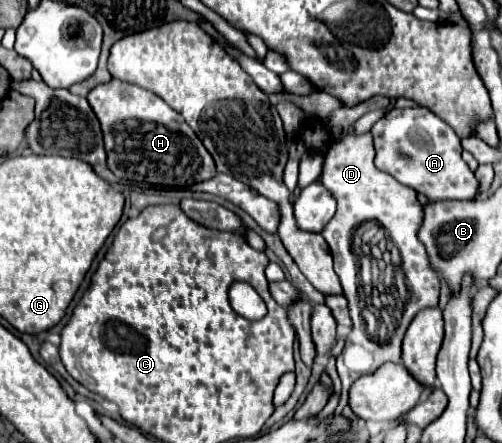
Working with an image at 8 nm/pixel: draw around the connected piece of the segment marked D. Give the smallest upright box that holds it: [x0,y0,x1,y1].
[322,134,440,408]

